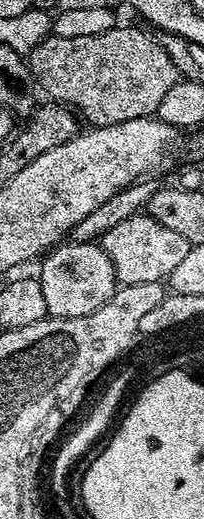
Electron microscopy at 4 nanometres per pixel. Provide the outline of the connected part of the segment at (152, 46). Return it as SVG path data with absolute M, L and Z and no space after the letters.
M122 27L110 29L101 35L59 36L51 33L30 51L27 62L31 68L31 76L36 86L38 88L40 86L49 96L51 96L48 98L50 98L52 102L66 105L72 110L77 111L78 116L82 118L84 122L87 120L86 124L91 127L116 125L117 123L125 123L129 119L141 119L142 117L150 117L158 114L159 108L161 107L161 99L165 99L166 93L181 79L177 67L173 67L173 59L169 59L165 47L161 47L154 36L150 37L149 34L142 33L139 29L122 29Z

